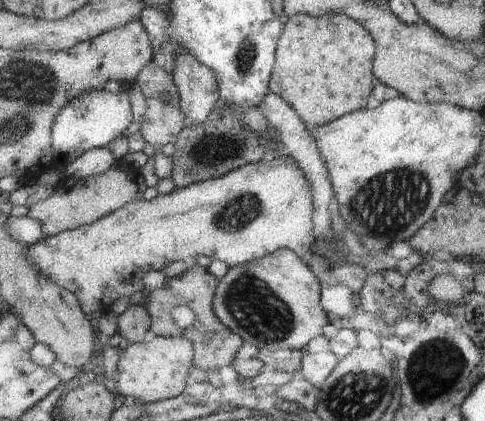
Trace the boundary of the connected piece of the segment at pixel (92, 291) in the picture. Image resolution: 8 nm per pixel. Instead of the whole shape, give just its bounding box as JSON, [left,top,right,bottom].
[28,151,316,316]

